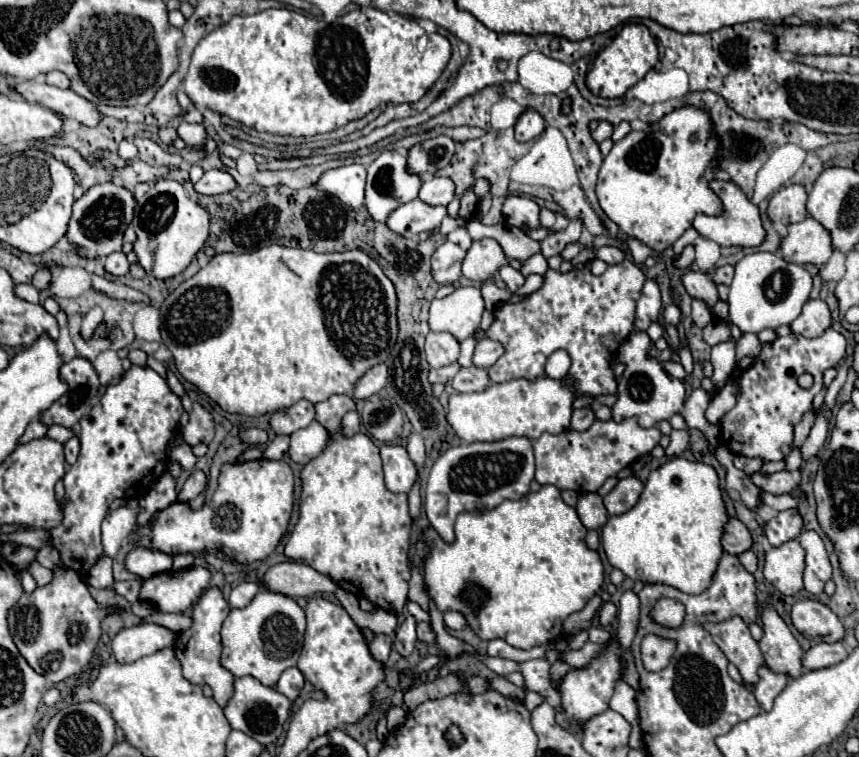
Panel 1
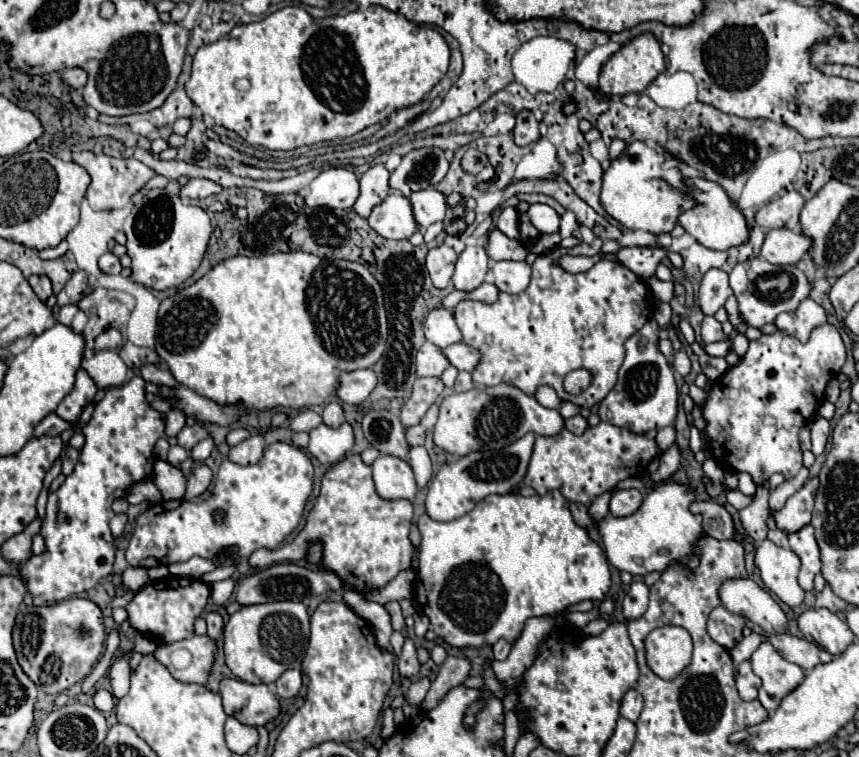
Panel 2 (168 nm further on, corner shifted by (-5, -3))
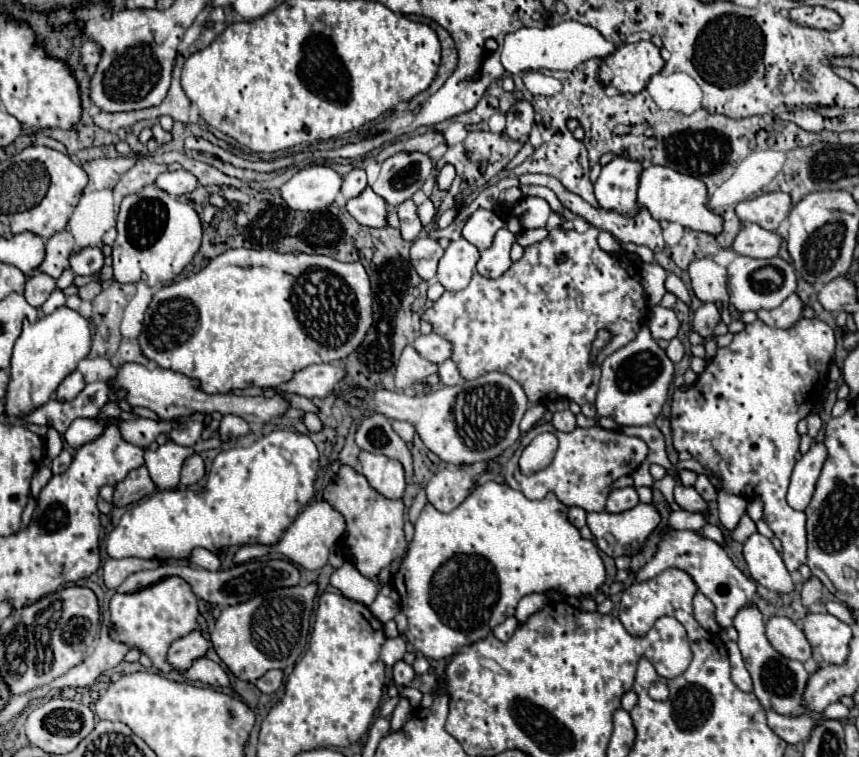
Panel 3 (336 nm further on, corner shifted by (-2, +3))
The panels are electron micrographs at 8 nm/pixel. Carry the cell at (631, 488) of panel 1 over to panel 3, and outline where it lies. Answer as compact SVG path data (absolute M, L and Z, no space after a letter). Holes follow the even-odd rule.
M626 486L626 488L620 488L620 490L612 490L610 496L608 496L608 502L606 502L606 510L608 512L624 512L624 510L630 510L638 504L638 494L636 494L636 488L634 486Z

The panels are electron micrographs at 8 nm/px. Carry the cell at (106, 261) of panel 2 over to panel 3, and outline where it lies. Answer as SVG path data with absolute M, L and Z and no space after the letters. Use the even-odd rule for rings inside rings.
M84 248L70 256L70 268L80 276L94 276L104 266L104 254L100 248Z

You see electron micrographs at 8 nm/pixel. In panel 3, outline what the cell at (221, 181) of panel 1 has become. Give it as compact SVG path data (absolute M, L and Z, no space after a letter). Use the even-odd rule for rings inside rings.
M178 170L178 172L164 172L158 176L156 184L166 190L172 196L184 196L194 192L200 184L194 178L194 174L190 174L188 170Z

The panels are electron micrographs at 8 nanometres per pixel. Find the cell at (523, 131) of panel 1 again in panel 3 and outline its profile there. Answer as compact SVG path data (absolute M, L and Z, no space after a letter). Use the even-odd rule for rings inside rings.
M528 100L516 102L508 112L508 126L506 126L506 136L512 140L524 142L530 134L530 128L534 126L534 108Z

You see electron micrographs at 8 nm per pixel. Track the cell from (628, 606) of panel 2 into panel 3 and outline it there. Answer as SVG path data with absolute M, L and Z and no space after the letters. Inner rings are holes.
M664 530L664 540L658 542L658 554L640 572L636 572L634 582L646 582L646 580L658 576L666 568L680 568L680 570L688 572L694 578L698 590L714 602L716 620L718 620L722 630L732 624L734 614L738 614L738 610L742 610L742 606L752 606L756 596L758 596L756 582L752 582L748 576L744 576L734 566L734 562L728 558L724 548L718 546L716 542L712 542L712 540L700 538L692 530L670 532L670 534Z

